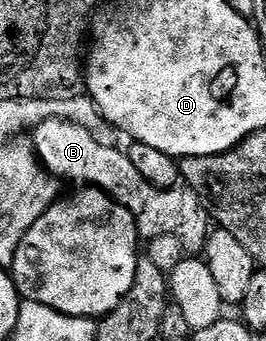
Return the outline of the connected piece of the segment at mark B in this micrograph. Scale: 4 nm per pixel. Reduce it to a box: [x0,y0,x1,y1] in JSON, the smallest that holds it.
[31,118,211,251]

